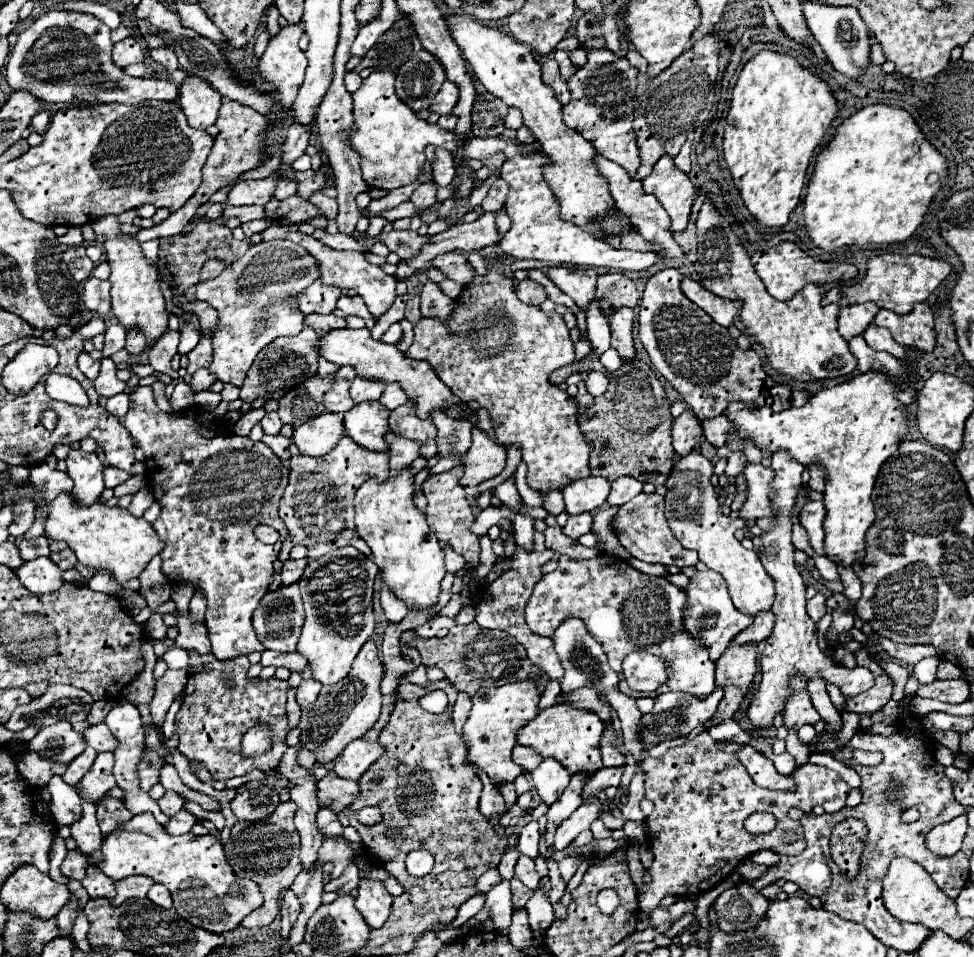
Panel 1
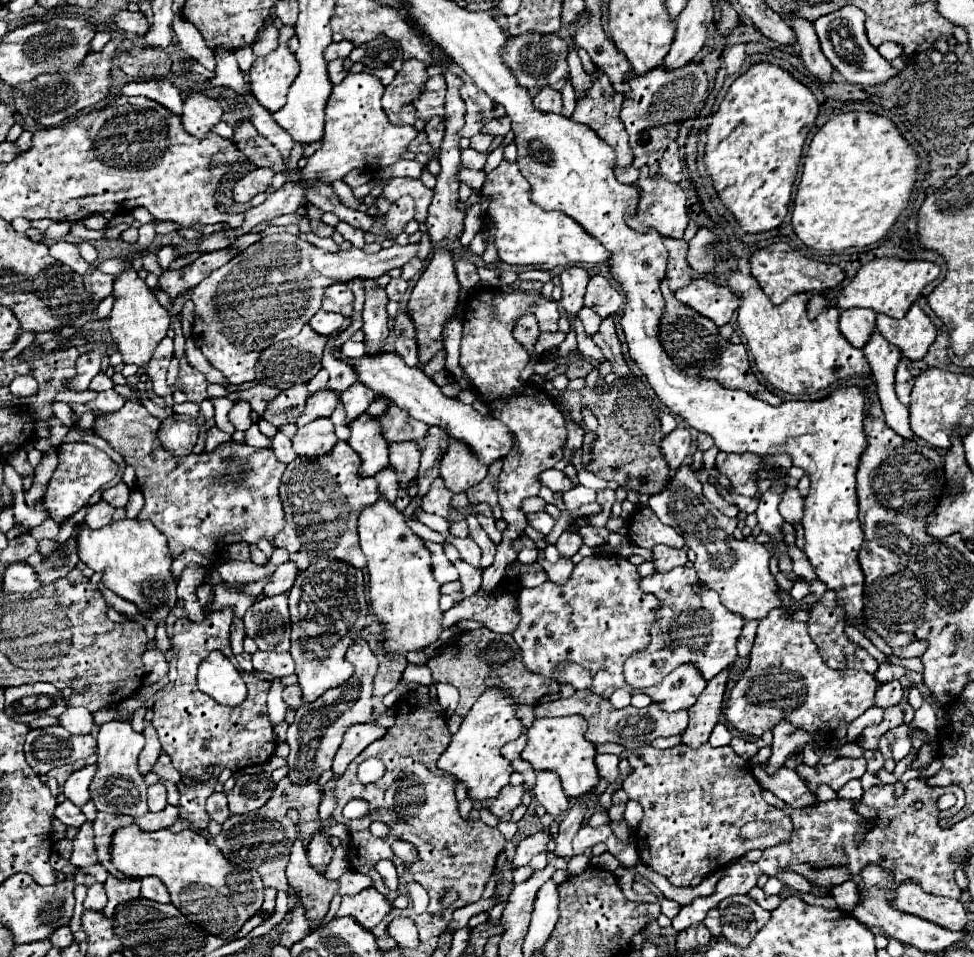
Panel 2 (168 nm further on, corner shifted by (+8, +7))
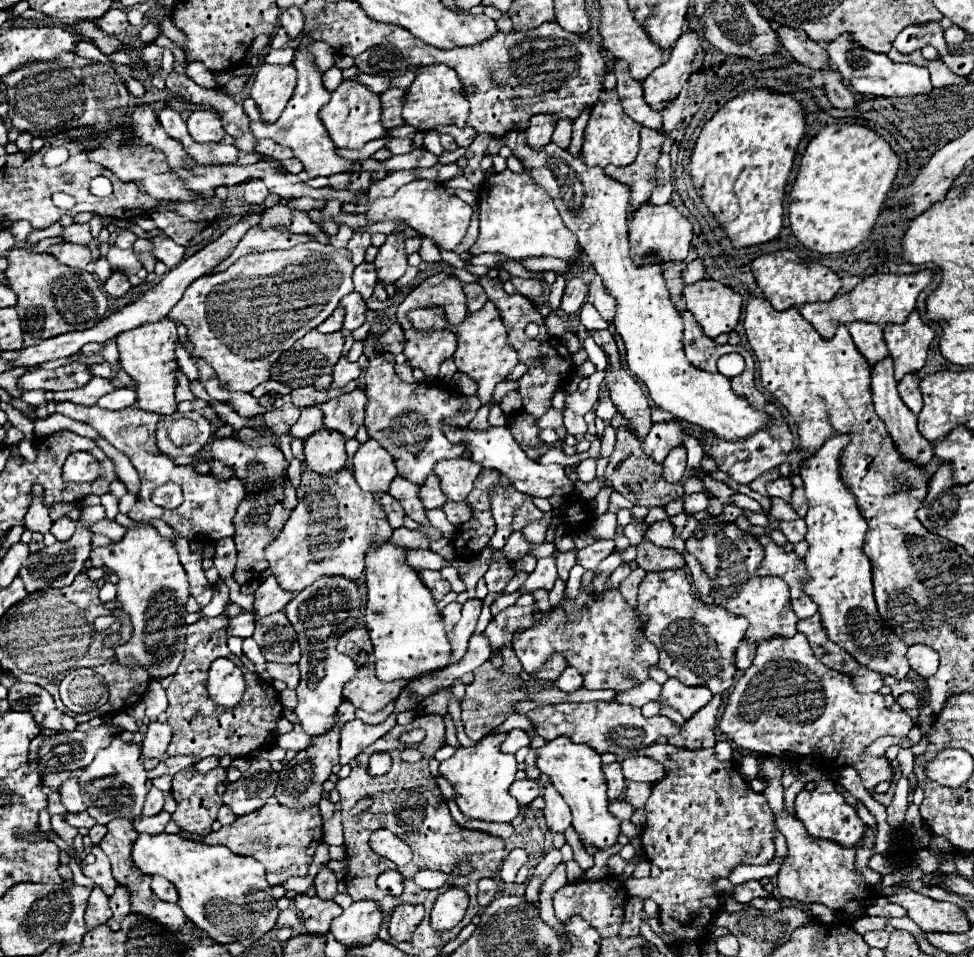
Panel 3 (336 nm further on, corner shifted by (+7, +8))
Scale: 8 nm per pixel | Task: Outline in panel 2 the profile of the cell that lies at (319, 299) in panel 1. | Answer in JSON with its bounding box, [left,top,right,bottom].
[322,283,354,317]

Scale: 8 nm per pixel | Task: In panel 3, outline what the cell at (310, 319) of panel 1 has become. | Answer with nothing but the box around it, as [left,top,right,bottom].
[319,306,345,334]

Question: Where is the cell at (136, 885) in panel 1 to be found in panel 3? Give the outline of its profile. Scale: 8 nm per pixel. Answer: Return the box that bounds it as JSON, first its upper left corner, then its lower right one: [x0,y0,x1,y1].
[107,884,131,930]

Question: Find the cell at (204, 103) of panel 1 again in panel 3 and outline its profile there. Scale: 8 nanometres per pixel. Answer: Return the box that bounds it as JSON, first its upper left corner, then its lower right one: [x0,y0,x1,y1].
[187,108,225,142]

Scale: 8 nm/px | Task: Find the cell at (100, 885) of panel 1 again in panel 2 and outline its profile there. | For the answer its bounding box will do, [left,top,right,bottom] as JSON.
[84,875,106,911]

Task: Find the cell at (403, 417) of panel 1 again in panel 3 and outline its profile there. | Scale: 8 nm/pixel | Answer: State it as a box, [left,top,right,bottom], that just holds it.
[389,476,429,524]

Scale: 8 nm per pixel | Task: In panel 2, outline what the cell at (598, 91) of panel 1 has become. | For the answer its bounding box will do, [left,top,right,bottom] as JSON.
[570,71,634,167]

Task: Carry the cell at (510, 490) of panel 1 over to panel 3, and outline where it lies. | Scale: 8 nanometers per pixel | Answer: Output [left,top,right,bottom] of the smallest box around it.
[443,602,461,624]

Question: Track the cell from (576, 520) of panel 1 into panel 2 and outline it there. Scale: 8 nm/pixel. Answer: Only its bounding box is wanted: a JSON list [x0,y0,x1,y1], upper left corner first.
[556,531,582,559]

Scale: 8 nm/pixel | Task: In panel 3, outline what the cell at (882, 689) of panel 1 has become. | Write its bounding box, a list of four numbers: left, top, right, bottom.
[897,692,921,710]

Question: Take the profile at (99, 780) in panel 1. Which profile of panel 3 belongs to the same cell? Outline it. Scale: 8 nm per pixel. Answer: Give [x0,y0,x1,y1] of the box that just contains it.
[59,778,85,812]

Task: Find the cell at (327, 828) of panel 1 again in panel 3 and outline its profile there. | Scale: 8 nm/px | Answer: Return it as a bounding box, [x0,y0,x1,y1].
[315,864,337,898]

